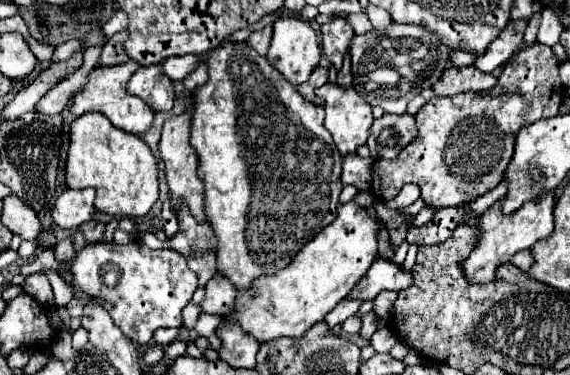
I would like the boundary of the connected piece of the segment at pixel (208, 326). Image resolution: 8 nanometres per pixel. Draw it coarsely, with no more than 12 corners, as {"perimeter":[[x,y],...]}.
{"perimeter":[[201,313],[195,331],[218,351],[221,341],[215,329],[221,317]]}

